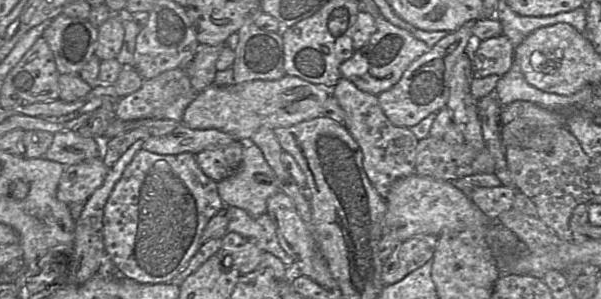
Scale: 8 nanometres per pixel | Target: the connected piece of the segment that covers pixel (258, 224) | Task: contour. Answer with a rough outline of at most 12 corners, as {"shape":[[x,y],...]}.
{"shape":[[227,209],[228,232],[249,238],[278,257],[295,274],[293,259],[281,248],[274,222]]}

